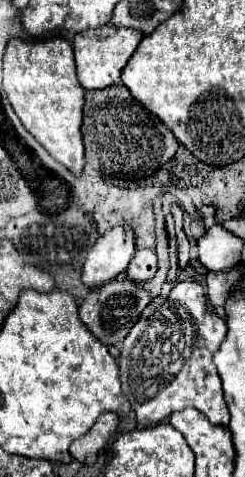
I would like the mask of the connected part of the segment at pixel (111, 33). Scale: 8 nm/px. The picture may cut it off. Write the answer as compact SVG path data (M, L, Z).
M103 26L101 30L83 30L73 40L75 50L75 62L77 62L77 78L79 84L85 90L99 90L109 88L121 80L121 72L127 64L127 60L133 56L141 42L143 34L133 28L115 28L115 26Z

